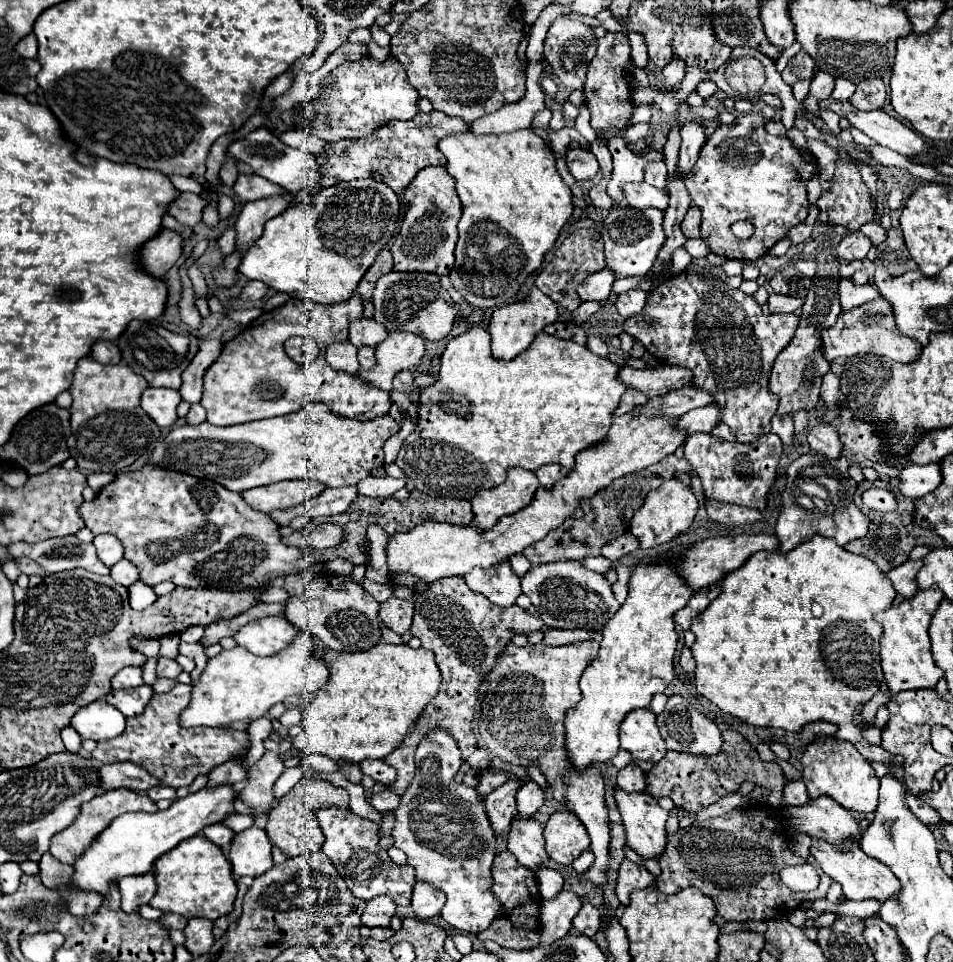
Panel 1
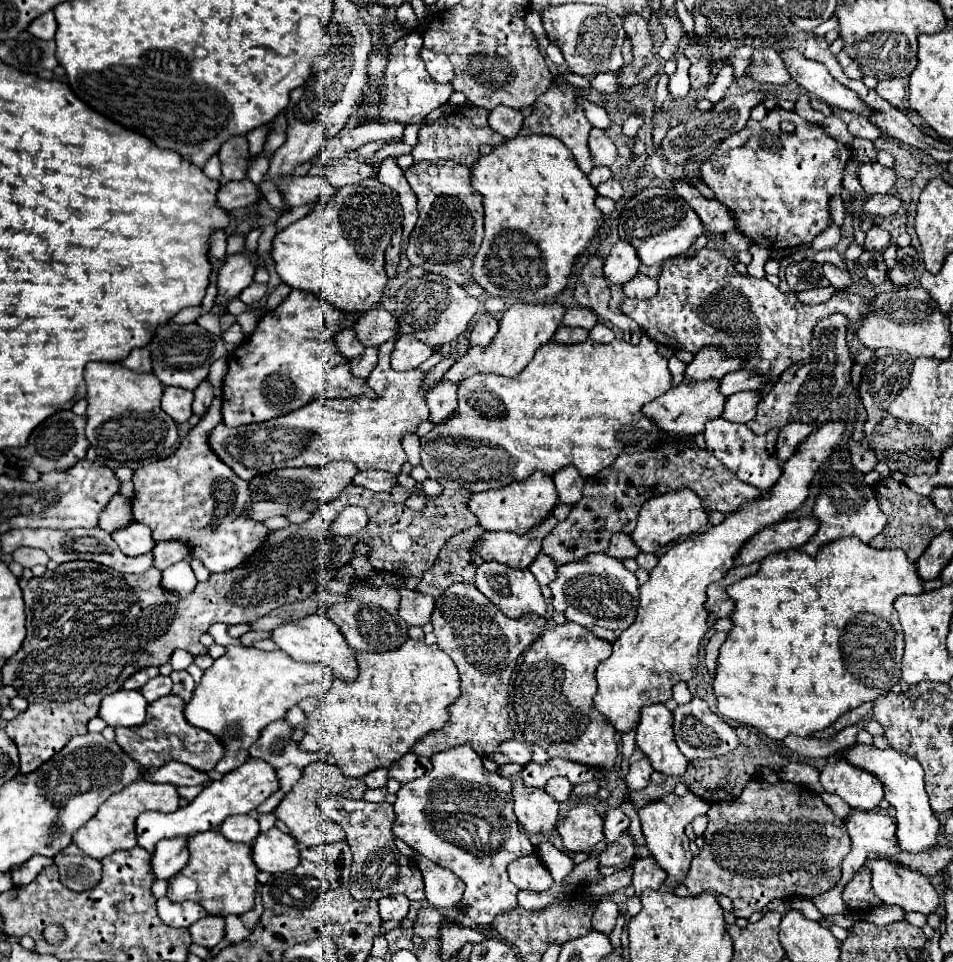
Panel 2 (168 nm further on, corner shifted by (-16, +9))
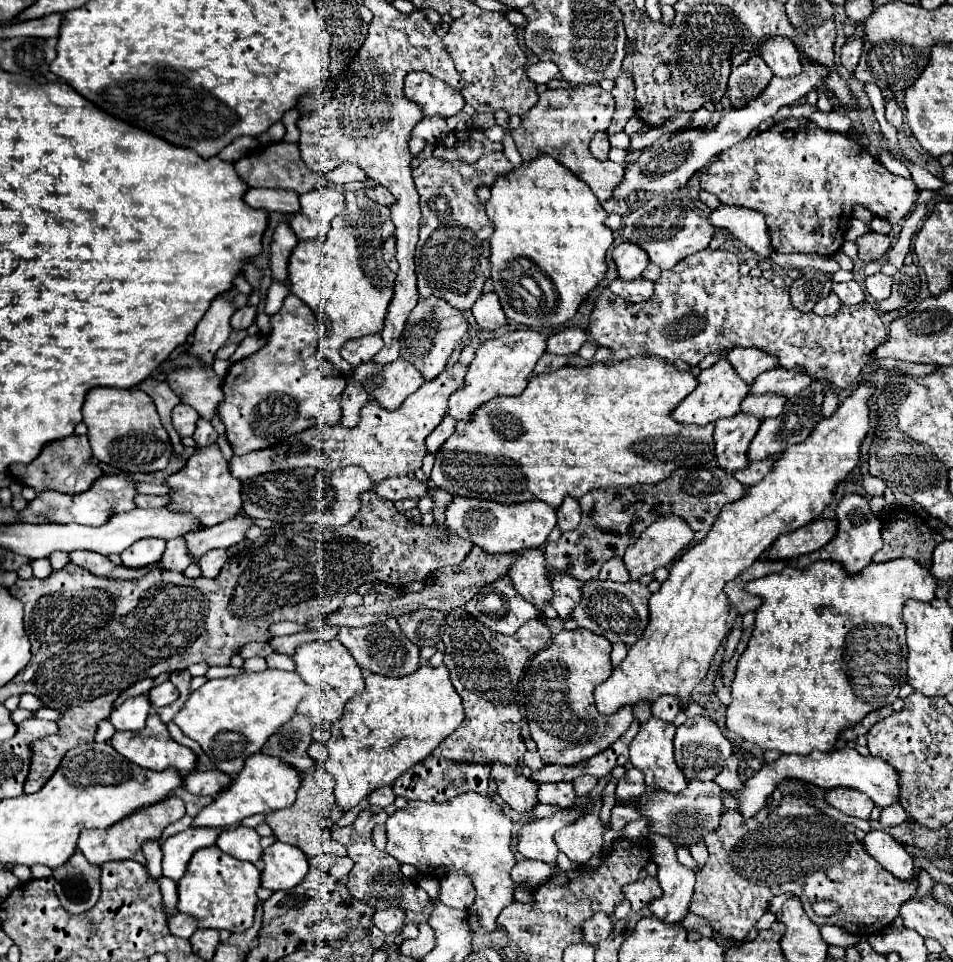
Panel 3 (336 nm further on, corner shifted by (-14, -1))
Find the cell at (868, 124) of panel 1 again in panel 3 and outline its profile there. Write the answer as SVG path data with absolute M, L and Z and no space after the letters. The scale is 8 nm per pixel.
M768 36L764 42L760 42L758 56L770 66L774 76L780 78L794 76L802 68L798 60L798 48L790 38Z

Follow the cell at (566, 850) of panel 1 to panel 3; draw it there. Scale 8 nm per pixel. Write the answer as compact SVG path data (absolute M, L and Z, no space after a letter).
M596 812L582 816L578 822L558 830L554 842L560 852L564 852L572 862L586 864L592 856L598 856L602 850L604 824Z

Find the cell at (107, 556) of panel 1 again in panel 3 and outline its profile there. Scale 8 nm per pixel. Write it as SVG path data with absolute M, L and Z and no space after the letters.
M146 538L142 542L134 542L134 546L126 548L120 558L124 562L124 566L128 568L142 568L148 564L154 564L162 558L166 550L166 542L158 542L154 538Z

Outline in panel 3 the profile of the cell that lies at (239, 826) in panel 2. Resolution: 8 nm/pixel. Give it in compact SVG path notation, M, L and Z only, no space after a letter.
M244 826L226 828L220 834L216 846L238 860L248 860L248 862L256 864L262 858L260 836L254 828L244 828Z

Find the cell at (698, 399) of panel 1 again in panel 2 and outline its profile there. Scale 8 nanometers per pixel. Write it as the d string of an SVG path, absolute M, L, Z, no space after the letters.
M750 370L730 372L730 374L722 376L718 382L718 392L722 396L730 396L740 390L760 390L760 388L762 388L760 378L756 376L756 372L750 372Z

